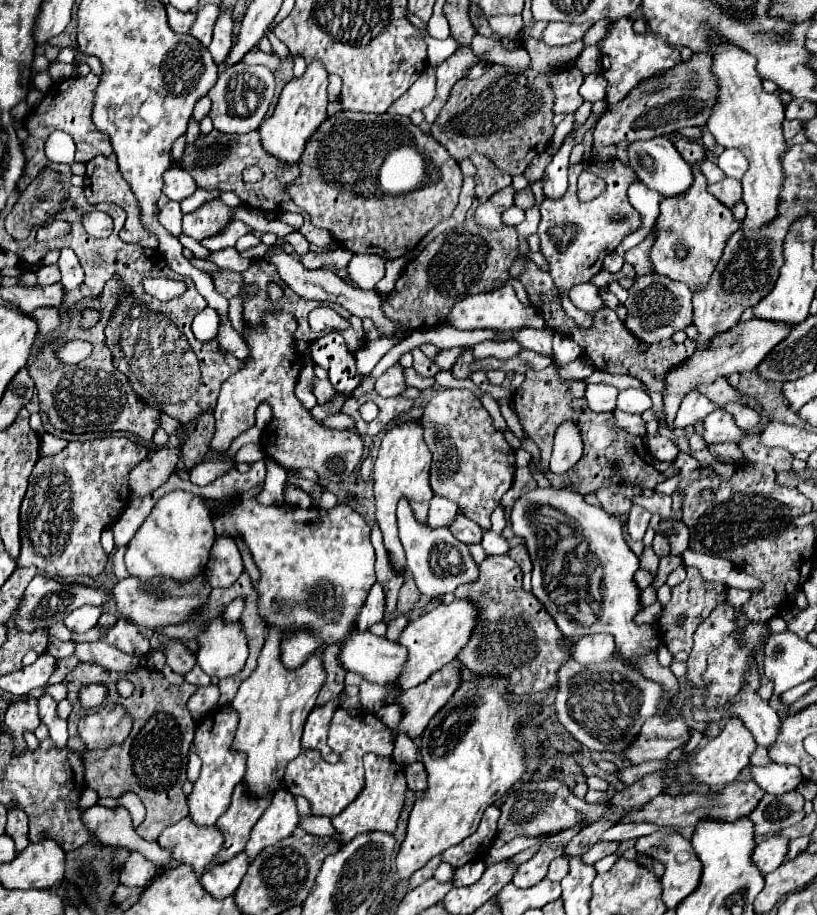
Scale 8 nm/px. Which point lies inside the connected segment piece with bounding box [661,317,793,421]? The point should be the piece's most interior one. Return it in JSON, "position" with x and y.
{"position":[742,348]}

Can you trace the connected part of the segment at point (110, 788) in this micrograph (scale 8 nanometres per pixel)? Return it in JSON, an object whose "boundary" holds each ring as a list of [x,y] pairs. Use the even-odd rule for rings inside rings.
{"boundary":[[[77,663],[77,667],[65,675],[63,685],[67,685],[67,701],[73,705],[73,713],[69,717],[69,743],[67,747],[71,751],[77,751],[83,755],[85,765],[85,787],[95,789],[99,797],[123,797],[123,793],[133,791],[143,801],[147,815],[143,823],[137,827],[137,833],[145,841],[155,841],[161,831],[165,831],[169,825],[177,823],[179,819],[187,817],[187,797],[181,791],[181,785],[185,783],[185,765],[189,755],[189,745],[193,741],[195,733],[195,721],[189,715],[185,703],[195,693],[195,685],[181,683],[171,685],[165,681],[165,677],[159,671],[153,669],[135,669],[133,673],[117,673],[107,671],[101,665],[95,663]],[[127,679],[135,685],[135,691],[131,697],[121,697],[117,693],[117,681]],[[89,683],[107,683],[109,695],[107,703],[121,703],[125,711],[133,717],[133,729],[131,735],[125,739],[125,743],[103,749],[103,751],[89,751],[79,741],[78,722],[87,715],[88,711],[77,703],[79,685]],[[75,699],[75,701],[73,701]],[[111,771],[115,775],[115,781],[111,779]]]}

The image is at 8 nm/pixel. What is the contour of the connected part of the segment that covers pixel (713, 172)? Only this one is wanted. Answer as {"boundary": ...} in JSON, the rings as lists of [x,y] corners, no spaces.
{"boundary":[[[705,159],[701,165],[701,171],[703,171],[703,175],[707,177],[707,181],[709,183],[719,183],[719,181],[723,181],[727,175],[713,163],[713,161],[709,161],[709,159]]]}

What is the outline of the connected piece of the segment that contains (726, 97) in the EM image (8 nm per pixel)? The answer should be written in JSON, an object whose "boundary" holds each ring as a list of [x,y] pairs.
{"boundary":[[[713,37],[713,73],[719,81],[719,95],[717,105],[707,121],[707,129],[713,133],[719,145],[739,149],[747,161],[749,171],[743,175],[743,201],[747,205],[747,217],[741,223],[741,229],[759,229],[773,223],[779,217],[779,201],[781,189],[785,181],[783,171],[783,153],[785,153],[785,139],[783,139],[783,121],[785,121],[785,107],[781,97],[775,93],[765,93],[761,87],[761,79],[755,71],[755,57],[735,49]]]}

